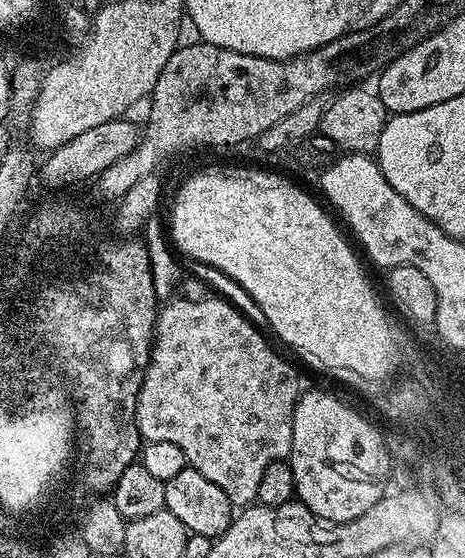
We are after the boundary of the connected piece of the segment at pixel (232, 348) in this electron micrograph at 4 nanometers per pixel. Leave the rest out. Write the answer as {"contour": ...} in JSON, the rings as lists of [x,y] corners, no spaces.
{"contour":[[[172,298],[168,304],[159,309],[156,318],[156,334],[152,341],[152,357],[148,359],[148,369],[142,382],[142,390],[138,394],[138,406],[136,407],[136,421],[141,437],[145,441],[174,442],[178,450],[188,460],[189,465],[202,474],[202,478],[210,478],[214,486],[220,487],[222,494],[230,498],[234,506],[247,506],[256,500],[258,494],[258,482],[262,482],[262,474],[266,474],[266,466],[270,466],[276,460],[287,461],[292,455],[292,419],[296,403],[302,395],[300,388],[300,376],[268,345],[265,333],[251,323],[227,299],[213,298],[214,300],[176,300]]]}

